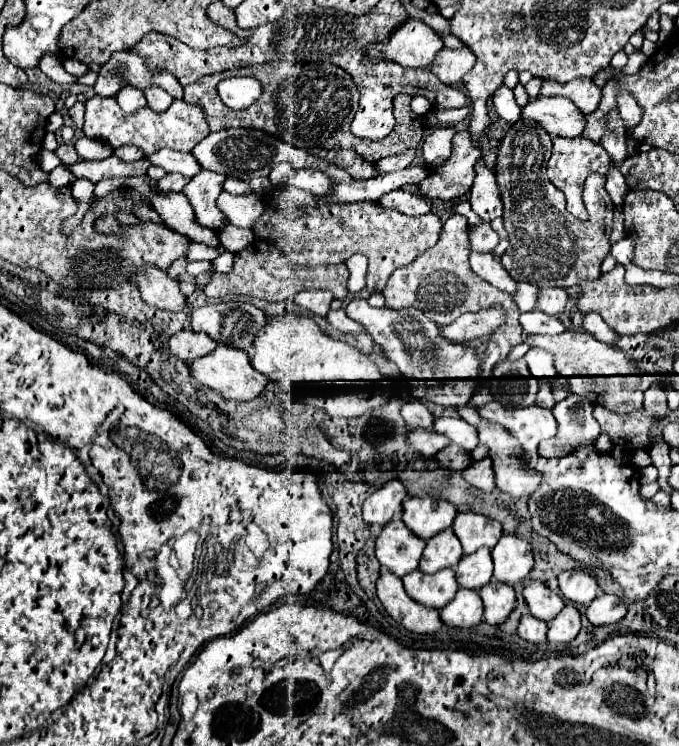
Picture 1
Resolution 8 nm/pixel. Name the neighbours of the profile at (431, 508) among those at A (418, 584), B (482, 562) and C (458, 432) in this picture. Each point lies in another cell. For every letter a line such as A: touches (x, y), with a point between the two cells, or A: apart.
A: apart
B: apart
C: apart

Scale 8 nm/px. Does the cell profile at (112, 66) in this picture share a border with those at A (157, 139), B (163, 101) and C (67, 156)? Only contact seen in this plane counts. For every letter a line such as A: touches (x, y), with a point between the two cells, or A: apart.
A: touches (104, 95)
B: touches (161, 89)
C: apart

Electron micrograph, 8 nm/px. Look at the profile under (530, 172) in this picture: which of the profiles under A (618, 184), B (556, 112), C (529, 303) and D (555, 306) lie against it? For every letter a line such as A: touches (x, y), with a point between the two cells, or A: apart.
A: touches (607, 191)
B: touches (537, 124)
C: touches (530, 283)
D: touches (553, 286)

